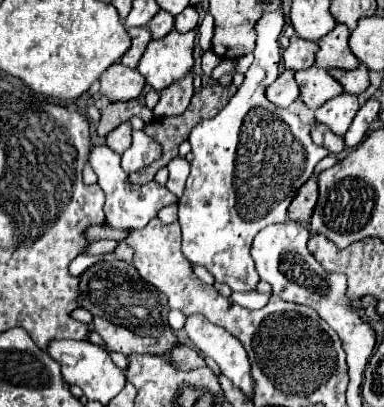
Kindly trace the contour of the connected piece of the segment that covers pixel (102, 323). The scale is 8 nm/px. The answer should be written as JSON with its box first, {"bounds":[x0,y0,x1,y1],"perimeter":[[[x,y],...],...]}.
{"bounds":[93,317,177,355],"perimeter":[[[93,317],[93,329],[101,335],[107,345],[107,351],[119,351],[123,355],[133,353],[155,353],[155,355],[169,355],[171,347],[177,343],[173,331],[165,331],[159,339],[153,337],[139,337],[125,327],[113,325],[107,319]]]}

